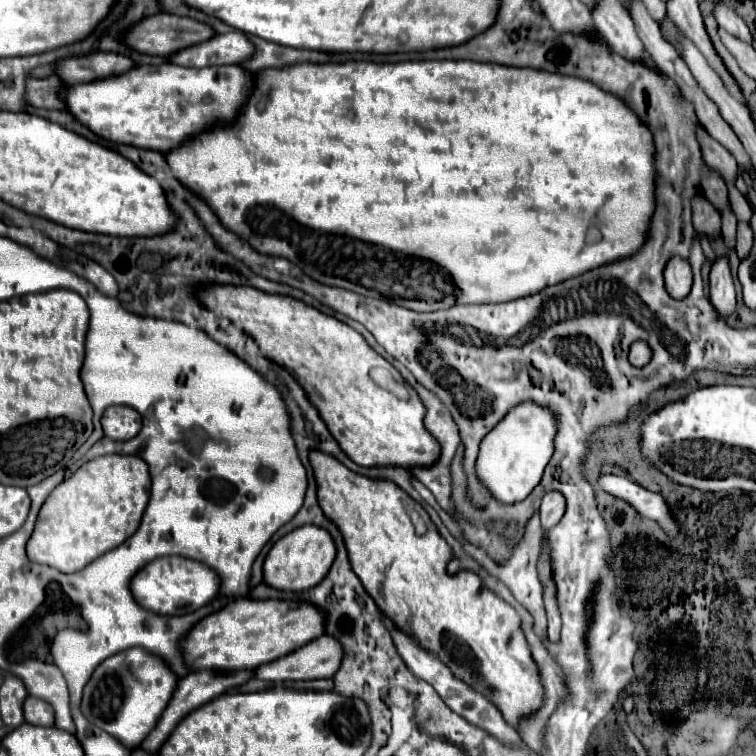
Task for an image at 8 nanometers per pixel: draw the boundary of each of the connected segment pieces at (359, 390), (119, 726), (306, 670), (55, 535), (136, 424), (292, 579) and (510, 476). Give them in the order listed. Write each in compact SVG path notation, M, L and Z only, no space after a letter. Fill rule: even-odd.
M211 285L197 297L209 311L243 323L243 329L255 339L259 349L305 387L331 435L357 465L401 467L409 471L415 467L431 467L439 461L441 447L437 439L427 433L423 423L427 409L417 391L389 361L375 353L353 327L293 297L269 295L253 287ZM373 369L389 371L395 383L407 385L409 397L397 397L391 389L379 385L371 377Z
M131 647L105 659L95 669L83 691L81 711L89 723L133 749L139 747L139 743L143 743L143 739L155 729L161 713L173 697L175 687L177 675L171 671L167 661L141 647Z
M323 635L291 655L257 667L255 677L265 681L309 681L333 677L341 665L341 655L341 643L329 635Z
M103 455L79 467L53 489L27 541L27 557L61 573L77 573L131 537L149 501L149 465L135 455Z
M113 405L107 407L101 425L105 431L105 437L113 441L127 441L133 439L141 431L141 415L125 405Z
M305 525L287 533L271 547L263 565L263 581L275 589L303 591L315 587L327 575L333 559L335 559L335 543L331 535L317 525Z
M533 401L519 403L519 407L513 407L481 443L477 459L477 475L481 483L489 487L491 495L501 503L523 501L541 481L541 475L553 457L555 435L557 415L553 415L553 411Z

